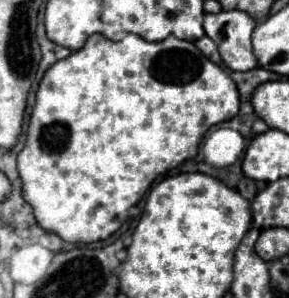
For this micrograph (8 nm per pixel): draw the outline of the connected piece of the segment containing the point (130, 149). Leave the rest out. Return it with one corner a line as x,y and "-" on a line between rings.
133,33
121,41
91,35
83,49
51,65
39,83
27,143
17,157
23,199
33,207
37,223
47,233
55,233
67,243
103,241
123,225
127,211
139,203
159,175
197,155
209,127
229,121
237,113
235,81
201,55
195,43
177,37
149,43

